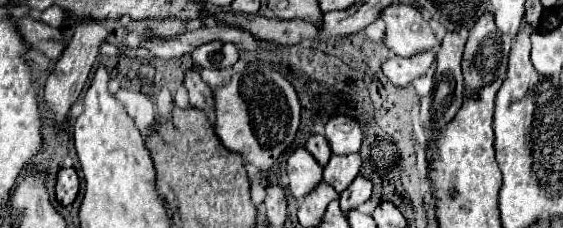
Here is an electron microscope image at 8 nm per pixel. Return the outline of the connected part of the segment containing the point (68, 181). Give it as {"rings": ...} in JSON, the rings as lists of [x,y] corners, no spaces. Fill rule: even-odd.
{"rings":[[[59,170],[57,174],[57,186],[55,186],[55,192],[57,192],[57,200],[67,206],[67,204],[73,204],[73,200],[77,198],[79,194],[79,176],[73,170]]]}

